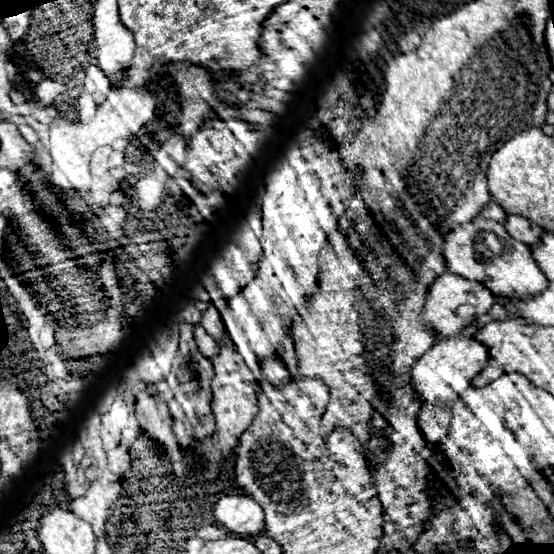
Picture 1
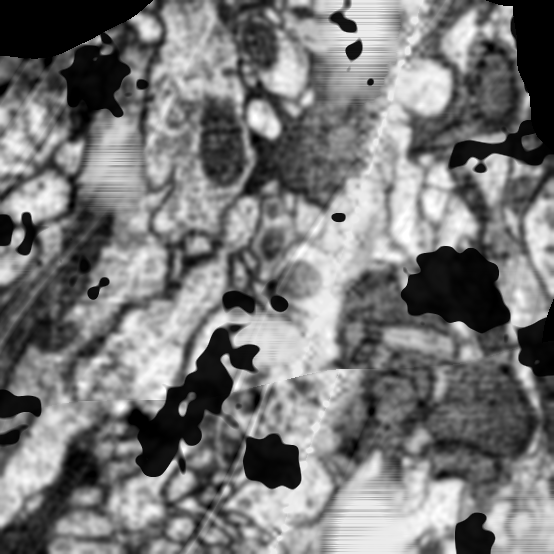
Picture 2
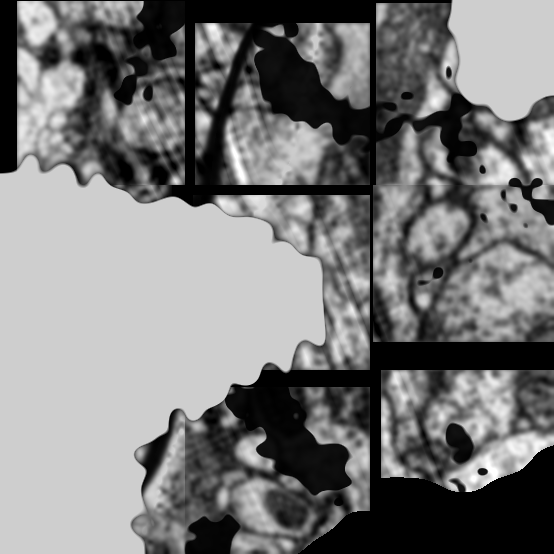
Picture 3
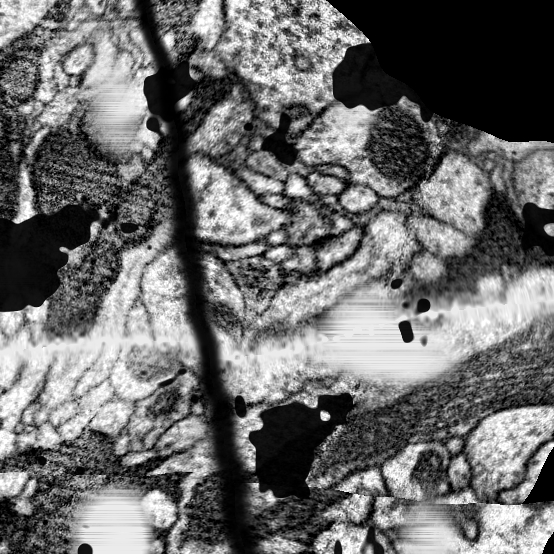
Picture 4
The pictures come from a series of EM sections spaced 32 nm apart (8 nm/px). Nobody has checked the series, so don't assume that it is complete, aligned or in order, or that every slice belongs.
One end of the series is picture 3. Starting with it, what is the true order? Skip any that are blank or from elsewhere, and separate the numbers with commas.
3, 1, 2, 4

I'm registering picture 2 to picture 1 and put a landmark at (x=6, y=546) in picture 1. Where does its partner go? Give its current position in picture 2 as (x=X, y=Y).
(x=485, y=90)

